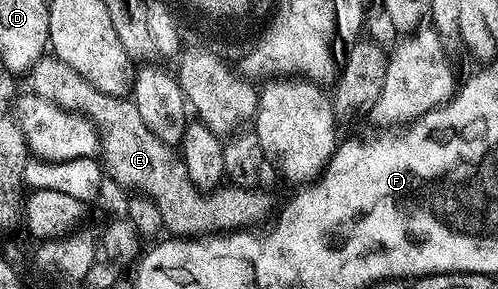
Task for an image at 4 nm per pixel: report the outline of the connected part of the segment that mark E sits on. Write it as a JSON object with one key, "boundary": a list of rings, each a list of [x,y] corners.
{"boundary":[[[47,55],[38,60],[30,69],[28,80],[34,88],[32,91],[34,97],[43,97],[46,101],[56,103],[73,113],[82,113],[97,125],[102,134],[104,158],[106,157],[104,169],[109,180],[111,177],[116,184],[130,189],[126,191],[137,191],[145,197],[151,197],[156,207],[160,207],[160,219],[163,226],[167,230],[171,229],[169,232],[173,236],[200,237],[219,231],[246,231],[257,226],[254,225],[257,221],[265,219],[270,209],[270,197],[266,193],[261,193],[261,188],[245,189],[239,185],[223,183],[218,188],[209,191],[198,189],[196,183],[188,179],[188,171],[184,167],[181,156],[176,152],[175,146],[164,143],[156,134],[148,131],[148,126],[144,123],[144,119],[140,119],[140,111],[134,105],[133,100],[116,95],[104,95],[104,91],[92,87],[92,83],[84,79],[84,75],[79,75],[73,67],[68,67],[68,63],[64,63],[59,57],[53,55]]]}

